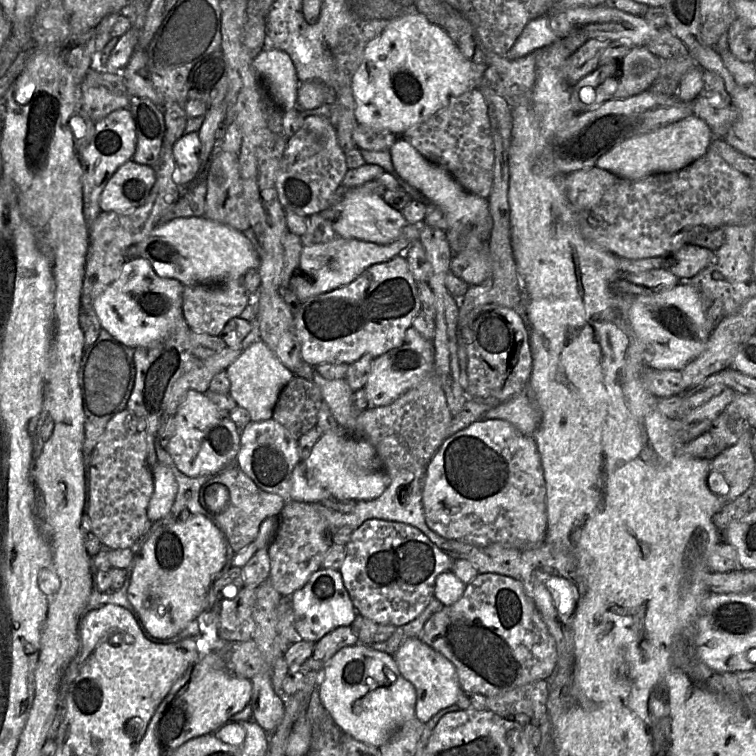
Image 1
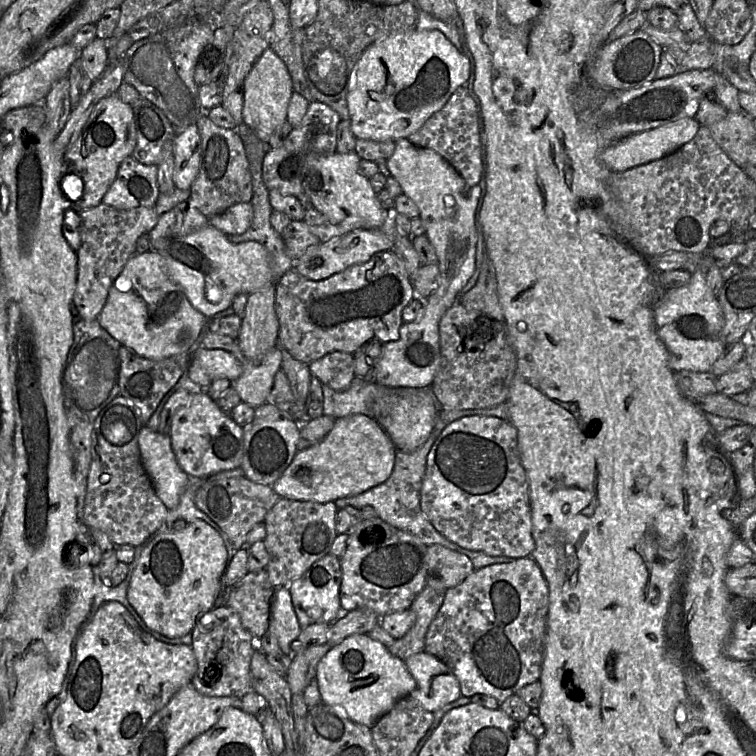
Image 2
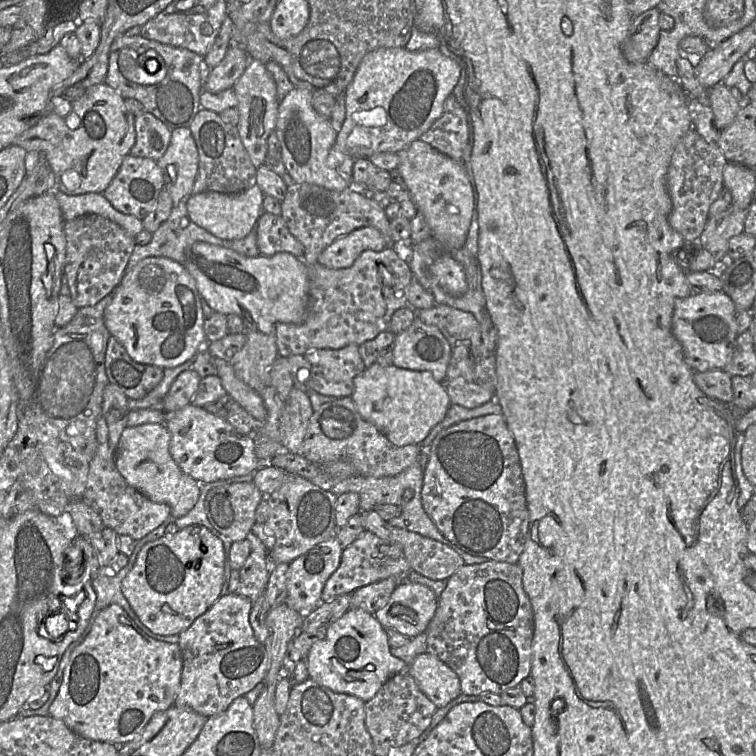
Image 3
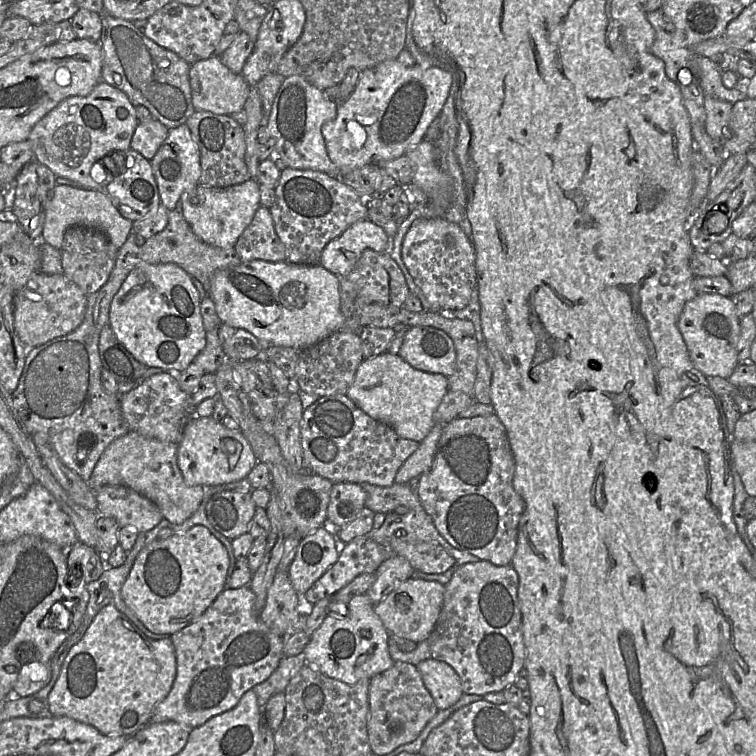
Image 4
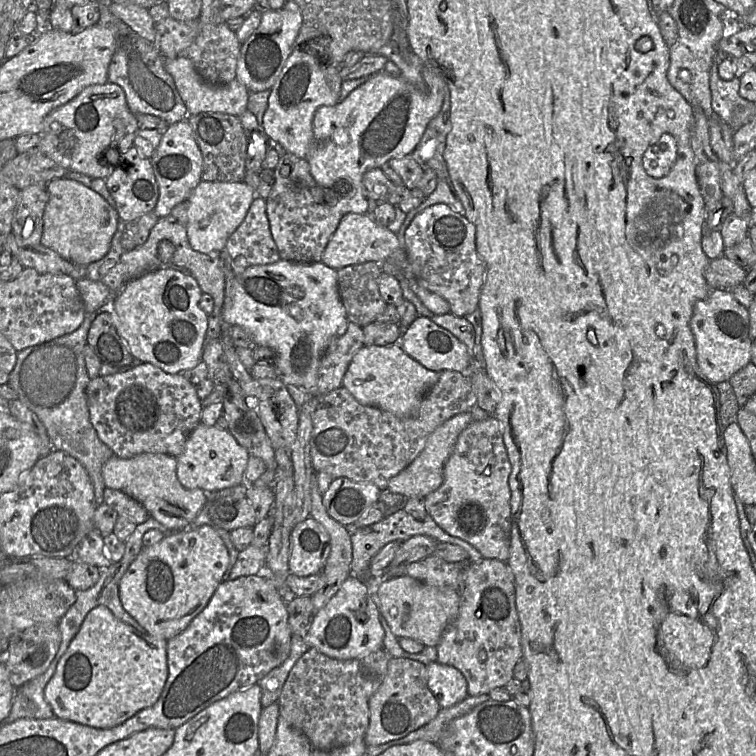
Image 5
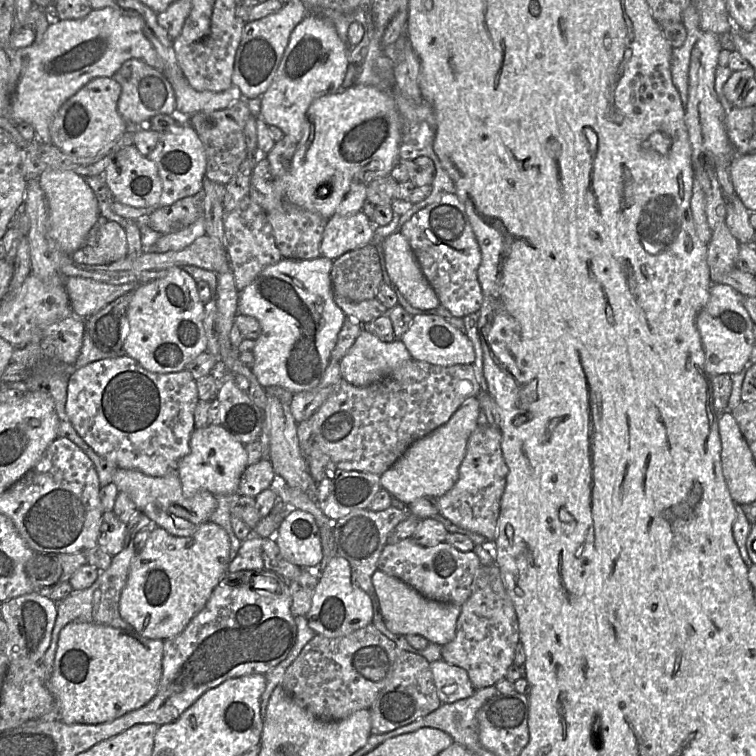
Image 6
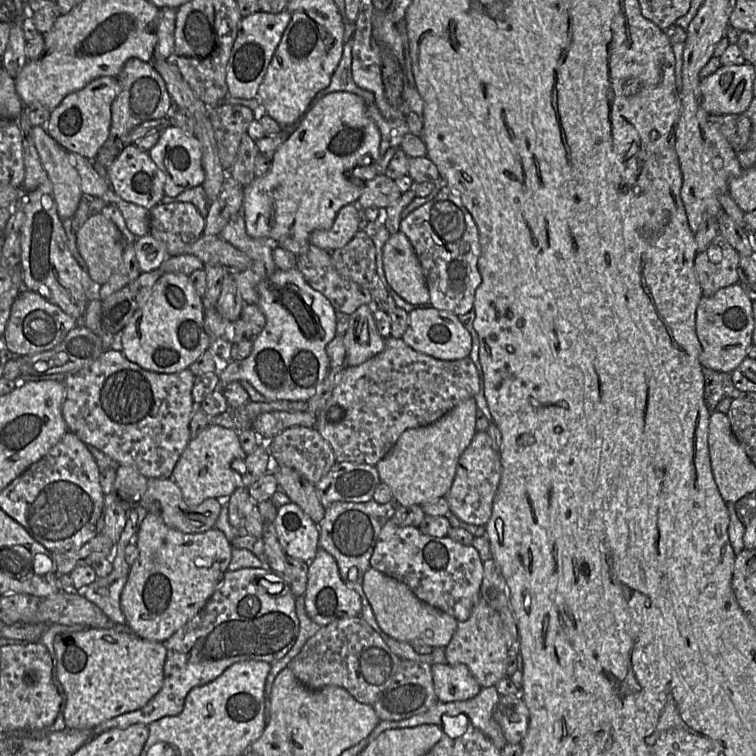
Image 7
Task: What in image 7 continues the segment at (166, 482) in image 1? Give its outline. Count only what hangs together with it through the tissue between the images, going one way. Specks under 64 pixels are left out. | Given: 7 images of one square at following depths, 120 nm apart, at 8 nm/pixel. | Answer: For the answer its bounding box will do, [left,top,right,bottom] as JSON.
[140,478,222,533]

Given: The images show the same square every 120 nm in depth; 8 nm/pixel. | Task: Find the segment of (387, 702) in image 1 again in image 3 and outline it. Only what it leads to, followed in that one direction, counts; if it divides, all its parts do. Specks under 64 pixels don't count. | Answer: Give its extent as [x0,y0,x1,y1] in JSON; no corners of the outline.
[305,607,409,703]

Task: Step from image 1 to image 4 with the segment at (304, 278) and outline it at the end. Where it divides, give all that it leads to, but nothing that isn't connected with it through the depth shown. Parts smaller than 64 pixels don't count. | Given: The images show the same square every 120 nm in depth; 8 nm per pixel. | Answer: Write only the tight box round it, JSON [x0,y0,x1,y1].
[320,219,392,277]

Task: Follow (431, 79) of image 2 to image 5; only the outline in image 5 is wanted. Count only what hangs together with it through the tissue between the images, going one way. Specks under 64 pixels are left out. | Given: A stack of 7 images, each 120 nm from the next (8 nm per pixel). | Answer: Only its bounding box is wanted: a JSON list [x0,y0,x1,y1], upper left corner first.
[307,71,444,214]

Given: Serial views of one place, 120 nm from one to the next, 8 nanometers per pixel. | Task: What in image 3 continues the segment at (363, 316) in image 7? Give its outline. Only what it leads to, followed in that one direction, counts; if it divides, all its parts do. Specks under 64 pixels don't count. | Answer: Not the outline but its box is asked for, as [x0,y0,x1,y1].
[351,362,450,446]

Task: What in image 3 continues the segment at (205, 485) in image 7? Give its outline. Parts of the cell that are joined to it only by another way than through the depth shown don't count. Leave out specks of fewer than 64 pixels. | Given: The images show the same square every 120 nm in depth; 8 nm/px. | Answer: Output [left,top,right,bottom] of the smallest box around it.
[165,404,260,484]

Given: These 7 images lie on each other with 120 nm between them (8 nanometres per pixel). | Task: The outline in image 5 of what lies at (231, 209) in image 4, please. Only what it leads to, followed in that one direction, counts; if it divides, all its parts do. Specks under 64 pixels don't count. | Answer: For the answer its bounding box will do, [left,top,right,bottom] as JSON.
[186,180,257,254]

